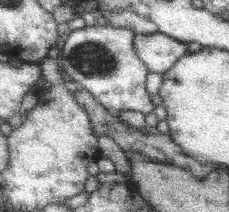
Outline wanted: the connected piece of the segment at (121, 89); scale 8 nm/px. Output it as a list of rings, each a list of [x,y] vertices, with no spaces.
[[[85,26],[80,29],[67,32],[63,44],[58,50],[60,66],[75,81],[79,88],[89,90],[95,97],[114,113],[121,111],[140,111],[141,113],[153,113],[155,103],[151,94],[147,91],[147,73],[149,67],[141,60],[136,49],[136,33],[127,27]]]

